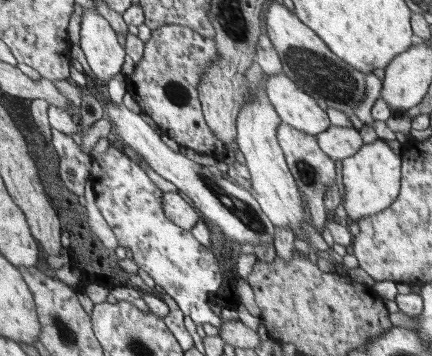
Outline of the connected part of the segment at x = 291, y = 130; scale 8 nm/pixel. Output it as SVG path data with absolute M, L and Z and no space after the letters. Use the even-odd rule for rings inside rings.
M282 122L278 129L278 140L284 149L289 167L304 193L308 207L310 224L322 235L330 212L326 209L325 196L330 185L337 185L337 163L324 149L321 149L317 136L295 129L292 125Z

